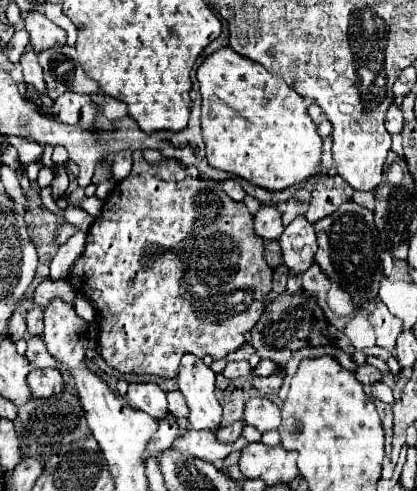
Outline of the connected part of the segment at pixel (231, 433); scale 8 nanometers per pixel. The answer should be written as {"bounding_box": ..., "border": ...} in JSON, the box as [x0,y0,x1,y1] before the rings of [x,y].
{"bounding_box":[216,423,244,443],"border":[[[232,423],[232,425],[228,425],[228,427],[218,429],[218,433],[216,433],[218,441],[224,441],[224,443],[236,441],[236,439],[240,437],[240,433],[242,433],[242,425],[244,425],[244,423]]]}

